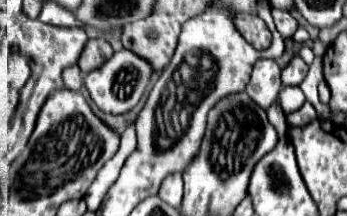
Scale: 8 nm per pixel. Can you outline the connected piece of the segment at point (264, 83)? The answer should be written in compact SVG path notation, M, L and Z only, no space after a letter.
M261 59L255 63L253 75L249 79L249 87L245 91L263 109L269 109L269 105L277 99L281 91L279 73L281 69L273 59Z

